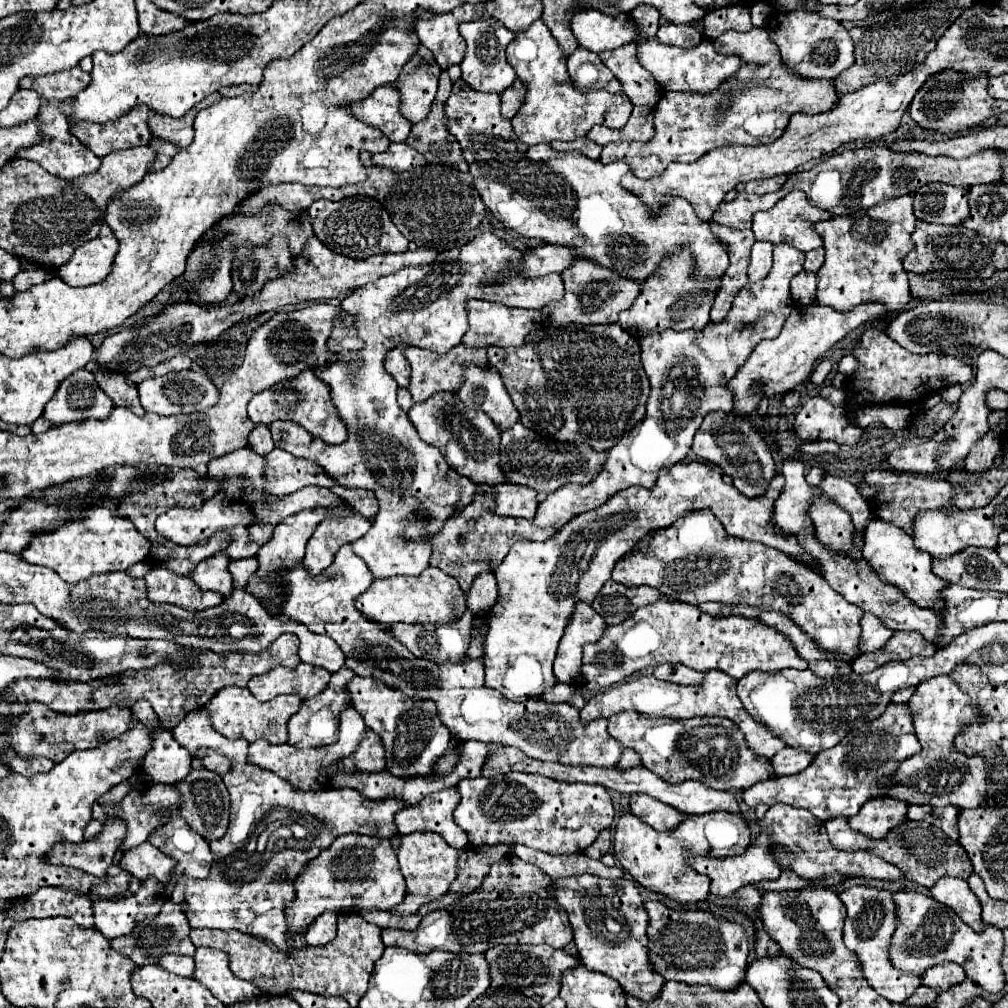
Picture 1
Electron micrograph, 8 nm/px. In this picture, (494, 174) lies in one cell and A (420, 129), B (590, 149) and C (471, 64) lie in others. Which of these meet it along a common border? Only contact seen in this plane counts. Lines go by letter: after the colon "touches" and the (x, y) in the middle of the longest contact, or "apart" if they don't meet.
A: touches (447, 126)
B: touches (572, 150)
C: touches (479, 90)

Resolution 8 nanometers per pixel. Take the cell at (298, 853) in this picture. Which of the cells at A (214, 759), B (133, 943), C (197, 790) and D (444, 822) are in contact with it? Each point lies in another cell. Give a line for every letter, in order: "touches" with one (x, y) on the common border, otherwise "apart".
A: touches (224, 756)
B: touches (182, 910)
C: touches (228, 809)
D: touches (395, 822)

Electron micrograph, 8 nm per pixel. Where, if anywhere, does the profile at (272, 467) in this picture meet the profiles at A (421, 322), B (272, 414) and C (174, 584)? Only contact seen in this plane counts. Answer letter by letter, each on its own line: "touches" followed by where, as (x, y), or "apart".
A: touches (309, 459)
B: apart
C: apart

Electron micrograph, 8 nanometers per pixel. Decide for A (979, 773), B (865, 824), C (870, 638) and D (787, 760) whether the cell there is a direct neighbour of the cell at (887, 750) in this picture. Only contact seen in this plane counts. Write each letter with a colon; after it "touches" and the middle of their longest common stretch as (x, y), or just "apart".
A: touches (908, 757)
B: touches (864, 803)
C: apart
D: touches (798, 771)

